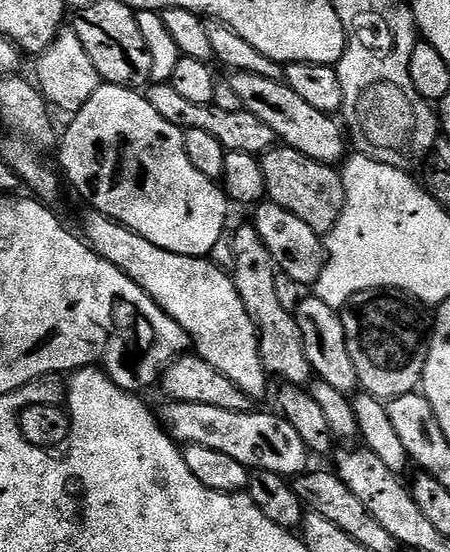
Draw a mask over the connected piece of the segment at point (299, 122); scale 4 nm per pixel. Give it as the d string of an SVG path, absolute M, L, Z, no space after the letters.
M248 71L234 72L229 81L241 100L243 110L253 113L253 117L260 121L265 121L265 125L273 129L276 140L305 153L305 157L313 157L332 165L338 164L348 154L349 139L344 124L336 116L321 113L321 109L313 109L313 105L308 105L298 93L293 93L286 82L257 77L257 73Z

